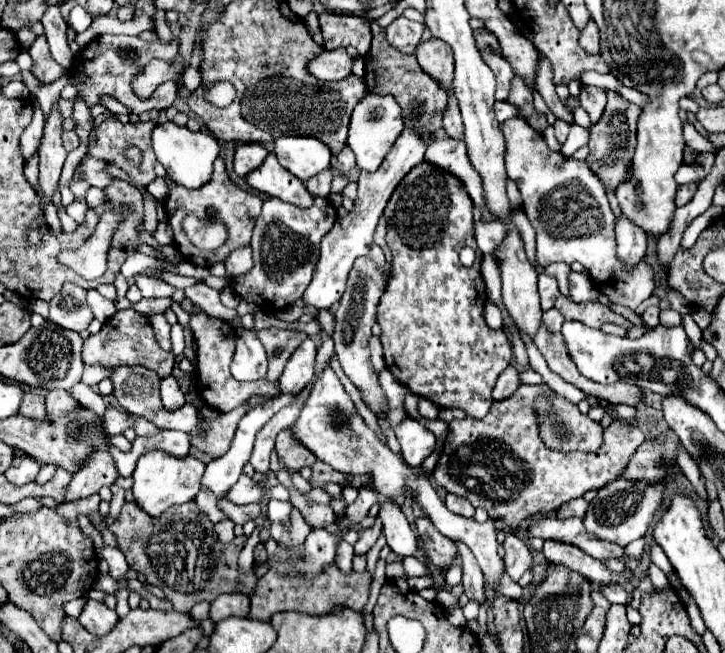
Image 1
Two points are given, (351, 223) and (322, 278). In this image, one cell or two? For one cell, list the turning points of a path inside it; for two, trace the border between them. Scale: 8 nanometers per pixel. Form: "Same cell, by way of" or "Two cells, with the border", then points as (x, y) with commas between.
Same cell, by way of (338, 248)

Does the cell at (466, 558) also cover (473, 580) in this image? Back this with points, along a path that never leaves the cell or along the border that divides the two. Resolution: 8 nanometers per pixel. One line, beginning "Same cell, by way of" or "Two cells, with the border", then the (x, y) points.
Same cell, by way of (471, 569)

